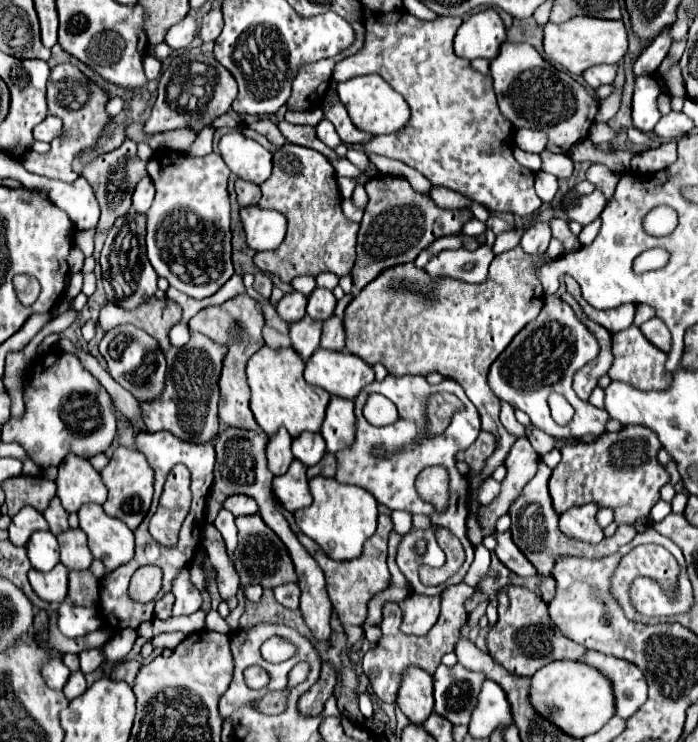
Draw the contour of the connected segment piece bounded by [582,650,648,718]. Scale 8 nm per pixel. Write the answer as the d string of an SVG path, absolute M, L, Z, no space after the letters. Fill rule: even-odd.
M588 650L582 660L586 664L598 668L612 680L618 716L630 718L646 702L646 698L648 698L646 678L644 678L642 670L638 670L638 666L634 666L632 662L616 658L616 656L606 656L596 650Z

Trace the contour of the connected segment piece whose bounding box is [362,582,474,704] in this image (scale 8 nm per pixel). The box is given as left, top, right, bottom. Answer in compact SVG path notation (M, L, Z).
M464 582L446 588L441 594L439 620L436 622L436 626L430 630L430 634L426 634L426 636L408 636L402 632L400 629L402 610L398 608L398 604L387 602L383 606L382 638L362 658L364 674L370 678L372 690L382 702L390 702L390 704L396 702L400 678L408 670L408 666L420 666L428 674L434 674L434 670L440 666L442 656L454 650L454 644L458 640L458 634L460 634L460 624L468 619L468 614L464 610L464 600L470 594L474 594L474 588L466 586Z

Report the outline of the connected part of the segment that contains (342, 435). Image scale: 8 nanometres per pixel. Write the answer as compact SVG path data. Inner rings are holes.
M330 398L324 424L320 428L328 452L344 450L354 440L354 402L346 398Z

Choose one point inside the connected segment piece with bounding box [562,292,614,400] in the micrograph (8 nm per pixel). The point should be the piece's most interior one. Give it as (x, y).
(585, 381)

